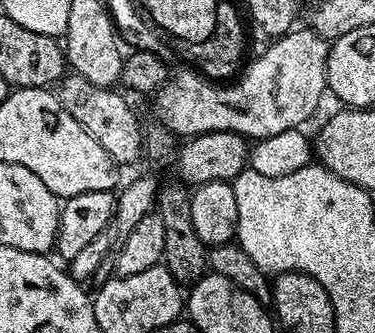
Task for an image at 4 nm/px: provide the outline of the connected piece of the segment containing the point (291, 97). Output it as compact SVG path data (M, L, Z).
M312 30L297 31L276 37L270 43L273 45L250 64L248 61L232 82L217 83L196 70L170 75L155 94L160 123L170 133L178 132L181 138L201 136L204 132L234 132L259 141L292 128L300 129L301 123L320 106L321 95L326 95L325 67L330 41Z

